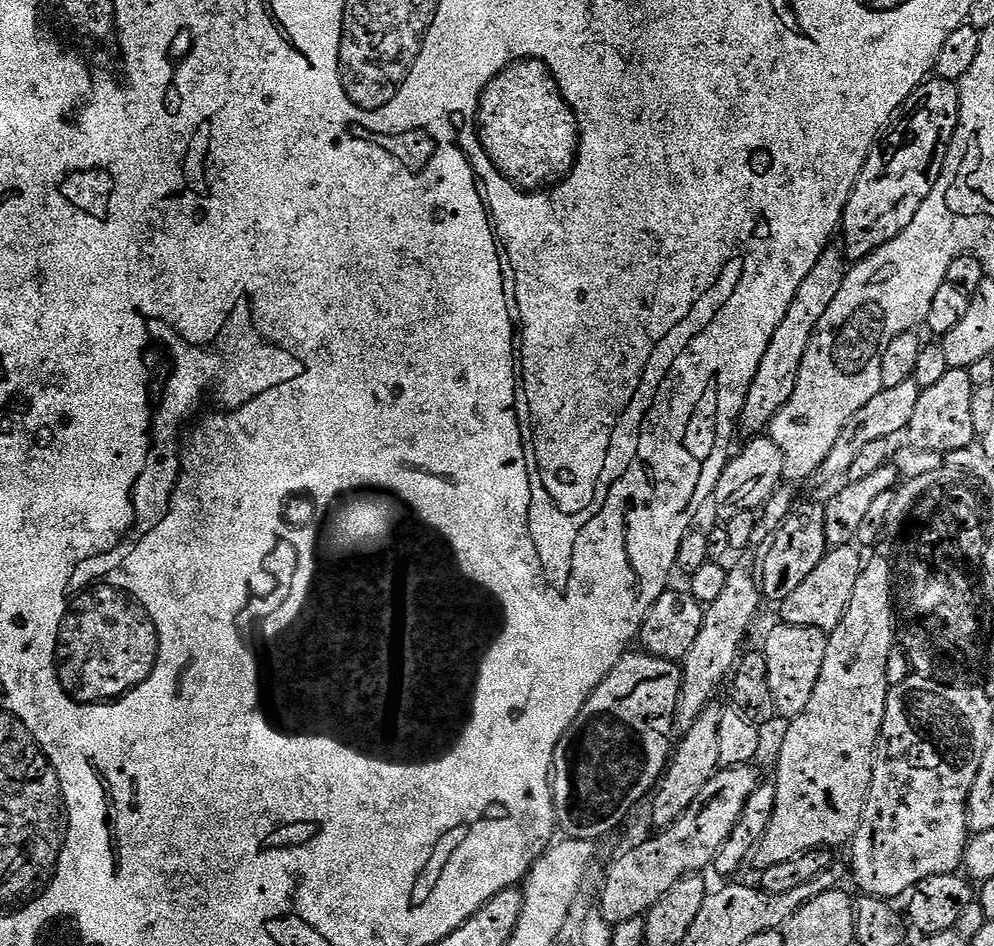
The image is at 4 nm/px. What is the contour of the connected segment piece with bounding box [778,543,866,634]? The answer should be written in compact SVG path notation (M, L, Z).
M837 543L829 547L822 562L818 562L814 571L790 593L790 598L779 601L779 619L790 626L806 626L832 633L842 622L850 606L850 598L854 598L860 572L866 563L860 554L861 549L855 543Z

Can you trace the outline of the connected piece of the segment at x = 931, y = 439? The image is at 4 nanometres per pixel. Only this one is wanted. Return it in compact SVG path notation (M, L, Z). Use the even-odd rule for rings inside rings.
M949 368L948 372L942 375L934 386L923 389L918 398L918 406L914 406L914 415L910 417L906 429L907 443L918 451L932 451L949 454L949 452L958 452L960 454L963 448L968 448L972 440L977 439L977 434L973 425L973 413L971 403L973 401L975 387L970 380L970 374L967 368Z

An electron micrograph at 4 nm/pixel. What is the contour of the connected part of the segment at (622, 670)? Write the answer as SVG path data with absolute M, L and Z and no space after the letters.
M632 650L590 694L578 718L564 731L552 759L554 810L559 831L565 837L599 841L599 836L614 831L627 818L628 811L660 783L674 751L672 732L681 679L682 668L677 661L652 656L645 650Z

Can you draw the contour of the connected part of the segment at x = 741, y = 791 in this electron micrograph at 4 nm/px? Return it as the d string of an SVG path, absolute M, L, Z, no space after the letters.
M741 766L739 768L726 768L717 772L710 782L702 788L698 797L685 810L670 827L659 831L656 837L630 849L624 853L610 868L604 888L602 890L601 908L598 909L601 919L609 925L615 926L624 921L639 919L645 915L653 905L657 904L666 892L674 886L684 875L693 875L705 871L706 866L711 867L716 859L716 851L730 838L750 794L762 783L762 776L755 772L755 767Z

